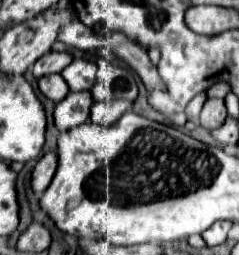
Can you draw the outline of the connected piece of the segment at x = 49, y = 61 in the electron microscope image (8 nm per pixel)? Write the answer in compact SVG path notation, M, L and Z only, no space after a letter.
M48 53L44 57L40 57L34 63L34 77L40 79L44 75L52 75L52 73L60 73L64 67L68 67L72 63L72 55L70 53Z

